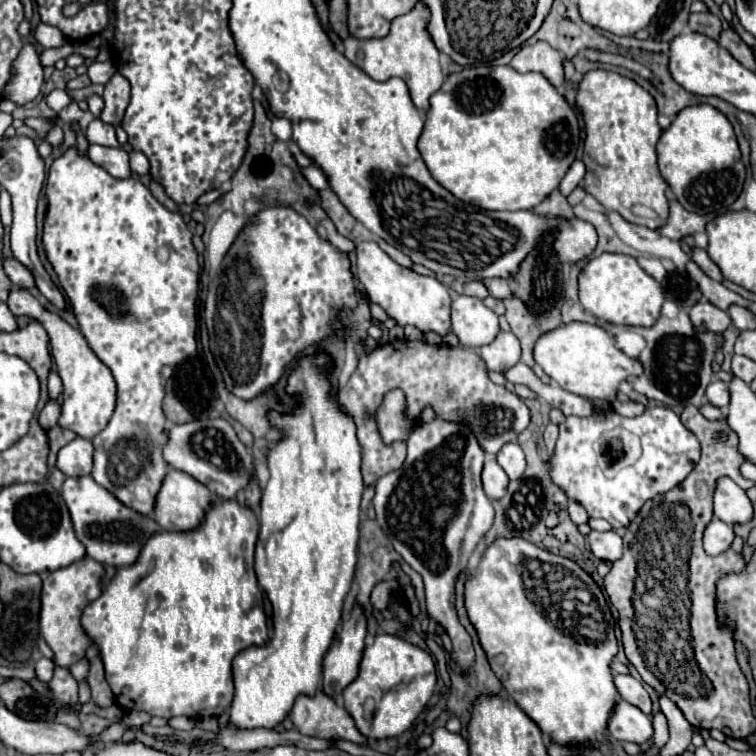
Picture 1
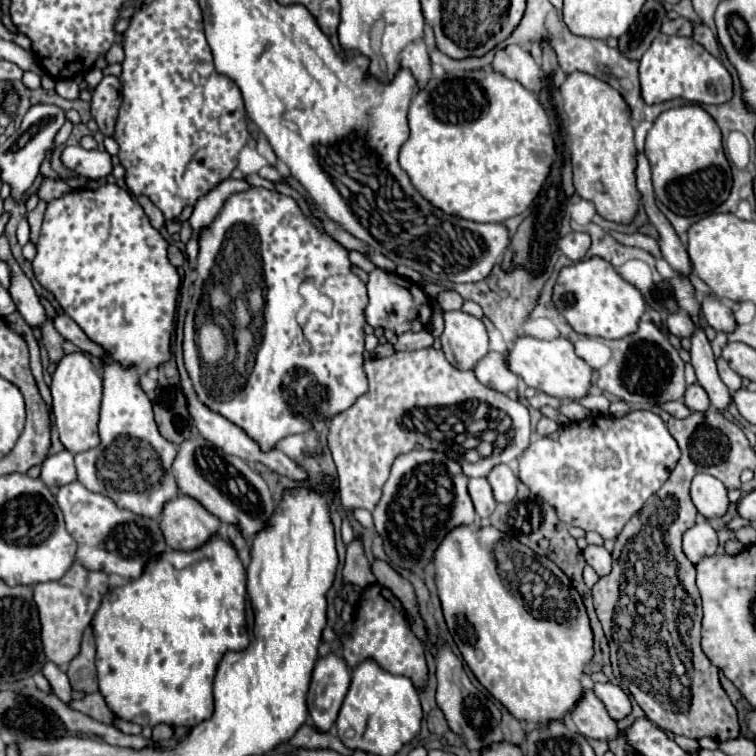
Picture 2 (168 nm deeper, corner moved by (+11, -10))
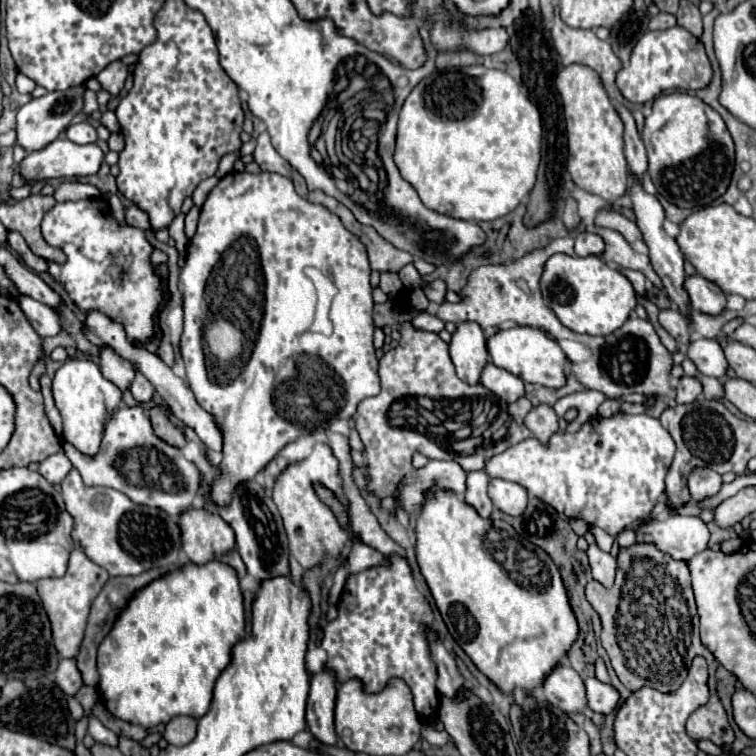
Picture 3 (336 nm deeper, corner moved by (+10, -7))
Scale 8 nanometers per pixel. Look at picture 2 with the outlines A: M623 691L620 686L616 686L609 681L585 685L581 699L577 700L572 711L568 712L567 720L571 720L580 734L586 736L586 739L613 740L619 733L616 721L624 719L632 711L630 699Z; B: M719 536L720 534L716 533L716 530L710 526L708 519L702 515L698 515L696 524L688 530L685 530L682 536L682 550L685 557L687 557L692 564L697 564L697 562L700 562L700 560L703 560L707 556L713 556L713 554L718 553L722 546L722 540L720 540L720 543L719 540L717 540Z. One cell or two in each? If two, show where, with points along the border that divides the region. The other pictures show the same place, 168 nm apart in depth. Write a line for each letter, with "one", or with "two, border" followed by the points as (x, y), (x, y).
A: two, border (591, 685), (594, 695), (615, 721)
B: one

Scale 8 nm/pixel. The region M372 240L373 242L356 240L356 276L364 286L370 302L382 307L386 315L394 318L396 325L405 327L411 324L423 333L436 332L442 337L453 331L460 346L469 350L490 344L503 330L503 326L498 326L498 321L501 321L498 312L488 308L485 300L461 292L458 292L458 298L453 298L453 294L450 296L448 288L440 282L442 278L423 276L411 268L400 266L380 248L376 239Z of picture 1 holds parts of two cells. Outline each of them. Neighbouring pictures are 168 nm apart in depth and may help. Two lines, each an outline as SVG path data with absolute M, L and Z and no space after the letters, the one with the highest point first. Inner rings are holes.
M376 239L373 242L359 242L356 240L356 276L360 284L364 286L364 290L370 298L370 302L378 304L386 311L386 315L394 318L396 325L405 327L408 324L415 326L423 333L436 332L436 334L444 337L451 331L451 301L453 294L450 296L448 288L440 282L442 278L432 276L423 276L417 274L411 268L400 266L397 264L384 250L382 250Z
M458 292L457 297L454 296L451 301L451 331L458 337L460 346L469 350L477 350L481 346L490 344L492 340L495 340L497 334L503 330L503 326L498 326L498 321L501 321L498 312L488 308L483 299L467 296L461 292Z

